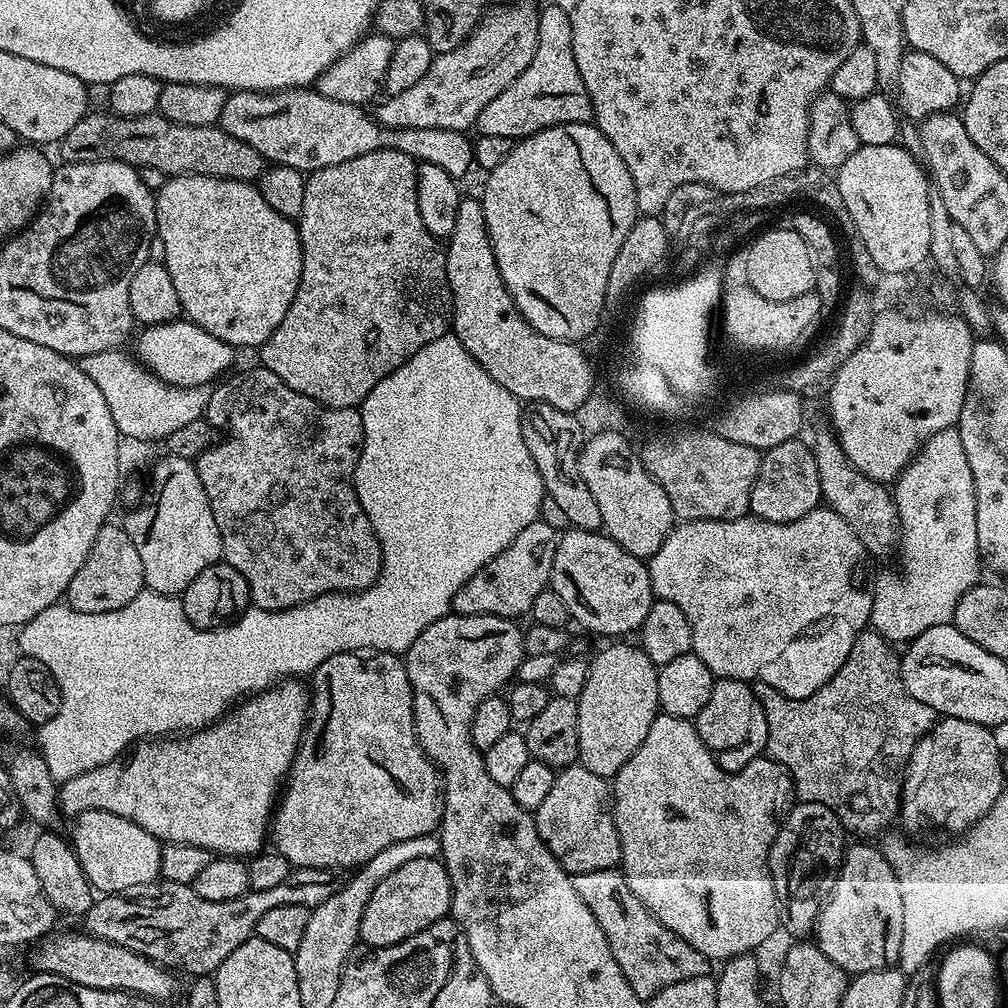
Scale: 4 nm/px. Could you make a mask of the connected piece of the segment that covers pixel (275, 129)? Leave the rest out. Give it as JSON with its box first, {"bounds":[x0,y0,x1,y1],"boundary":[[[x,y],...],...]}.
{"bounds":[218,87,473,178],"boundary":[[[311,87],[285,88],[282,92],[233,91],[222,106],[218,126],[226,134],[238,138],[238,142],[246,142],[246,146],[254,146],[254,150],[258,150],[258,154],[262,154],[269,165],[290,166],[305,174],[311,174],[330,166],[338,166],[342,162],[350,162],[350,158],[358,158],[362,154],[373,152],[379,148],[397,148],[411,160],[421,164],[442,166],[442,170],[446,170],[446,174],[457,178],[463,178],[468,171],[473,171],[473,141],[467,140],[469,137],[465,133],[454,130],[386,128],[373,119],[369,113],[368,117],[364,112],[367,111],[359,104],[334,102],[334,98],[326,98]]]}

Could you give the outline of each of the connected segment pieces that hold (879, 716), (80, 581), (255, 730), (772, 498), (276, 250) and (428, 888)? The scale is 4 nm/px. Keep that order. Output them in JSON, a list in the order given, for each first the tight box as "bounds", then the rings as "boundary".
[{"bounds":[754,630,938,838],"boundary":[[[875,630],[857,631],[850,654],[846,657],[846,662],[842,663],[841,669],[821,689],[816,693],[806,697],[805,700],[795,700],[794,698],[784,697],[774,687],[763,683],[757,683],[754,691],[756,693],[756,703],[759,711],[764,711],[764,724],[768,727],[768,752],[771,759],[777,760],[788,769],[788,774],[792,778],[792,786],[795,795],[800,795],[799,799],[805,804],[821,804],[831,810],[831,812],[840,819],[841,826],[849,833],[857,832],[857,837],[872,838],[875,832],[883,833],[891,820],[897,819],[900,810],[900,789],[905,771],[908,767],[908,761],[912,758],[912,751],[916,749],[916,743],[920,741],[926,733],[936,724],[938,719],[937,712],[926,702],[918,702],[905,690],[904,683],[900,677],[900,656],[895,652],[893,645],[885,640],[879,632]]]},{"bounds":[66,522,145,614],"boundary":[[[106,522],[102,530],[98,530],[98,538],[94,538],[94,546],[90,546],[90,554],[86,554],[86,562],[82,562],[78,574],[70,578],[66,603],[74,610],[82,610],[82,614],[122,610],[126,602],[145,591],[142,558],[138,558],[138,550],[134,550],[134,542],[130,542],[127,530],[119,523],[112,523]]]},{"bounds":[59,678,310,858],"boundary":[[[296,678],[281,680],[273,688],[265,692],[257,692],[237,703],[234,710],[229,710],[208,728],[198,732],[189,732],[179,738],[149,738],[132,745],[125,755],[116,760],[106,762],[94,770],[86,770],[86,774],[78,774],[78,778],[70,778],[59,785],[60,811],[65,817],[75,818],[86,810],[106,810],[110,814],[118,814],[122,818],[134,821],[142,830],[154,834],[154,838],[169,844],[185,844],[186,846],[202,846],[207,852],[219,854],[224,858],[251,858],[265,847],[270,836],[270,821],[274,816],[274,809],[278,804],[278,797],[285,787],[288,772],[296,757],[300,739],[304,733],[304,725],[308,723],[308,710],[310,707],[310,688],[307,683]]]},{"bounds":[748,438,822,522],"boundary":[[[797,438],[795,440],[787,440],[786,442],[779,443],[778,446],[767,449],[760,457],[760,469],[758,470],[758,478],[754,482],[752,487],[752,497],[748,503],[751,515],[757,516],[760,520],[766,522],[794,522],[798,518],[802,518],[806,514],[810,514],[810,510],[814,510],[821,503],[822,497],[820,495],[820,483],[818,482],[818,466],[816,465],[816,459],[812,453],[811,447],[806,443],[803,444],[803,439]]]},{"bounds":[156,176,302,349],"boundary":[[[173,176],[165,179],[156,197],[156,231],[158,244],[164,247],[163,264],[168,267],[183,315],[206,330],[209,336],[231,344],[233,349],[259,349],[278,322],[286,318],[290,302],[300,285],[302,246],[300,230],[287,220],[266,198],[259,187],[247,180],[213,176]]]},{"bounds":[360,858,452,948],"boundary":[[[418,858],[398,866],[370,894],[370,902],[362,914],[360,939],[368,948],[381,948],[402,942],[418,930],[426,930],[434,922],[445,919],[452,911],[452,887],[447,870],[439,859]]]}]

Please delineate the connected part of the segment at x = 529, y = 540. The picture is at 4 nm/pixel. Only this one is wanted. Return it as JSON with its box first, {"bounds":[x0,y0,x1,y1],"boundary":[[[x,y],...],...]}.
{"bounds":[452,519,557,618],"boundary":[[[542,519],[530,522],[502,554],[498,554],[478,574],[474,574],[454,594],[452,612],[457,616],[506,616],[509,618],[527,617],[534,606],[534,598],[549,587],[556,553],[557,529],[546,526]]]}

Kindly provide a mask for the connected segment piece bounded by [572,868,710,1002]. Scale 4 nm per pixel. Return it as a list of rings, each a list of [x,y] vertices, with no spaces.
[[[607,868],[578,872],[572,876],[572,881],[574,890],[578,890],[578,894],[582,897],[582,902],[586,902],[594,918],[598,918],[606,934],[606,942],[610,942],[610,950],[614,950],[614,962],[618,962],[622,974],[626,974],[626,982],[630,982],[630,990],[634,990],[634,994],[638,994],[640,1000],[645,1002],[651,1000],[654,994],[666,990],[666,986],[674,986],[674,982],[686,982],[690,978],[709,975],[710,961],[698,950],[694,950],[690,942],[678,938],[674,930],[662,926],[662,922],[658,922],[658,918],[654,918],[654,914],[650,914],[650,910],[646,910],[642,902],[638,902],[638,894],[630,890],[623,871]]]

